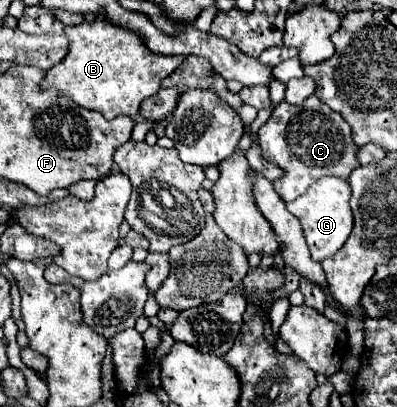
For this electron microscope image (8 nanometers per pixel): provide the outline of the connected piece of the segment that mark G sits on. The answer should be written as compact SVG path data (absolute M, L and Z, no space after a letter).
M324 176L318 178L306 194L302 194L300 198L296 198L294 202L288 202L286 208L300 220L300 224L304 226L304 236L310 248L312 258L316 258L316 262L322 262L324 258L336 254L340 250L340 246L344 246L346 238L352 232L352 210L350 210L350 184L346 180L340 180L336 176Z

